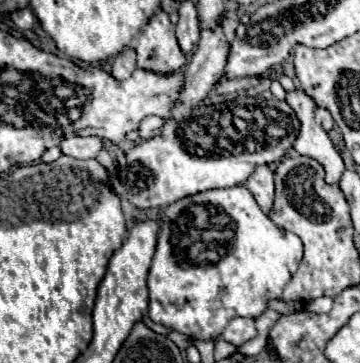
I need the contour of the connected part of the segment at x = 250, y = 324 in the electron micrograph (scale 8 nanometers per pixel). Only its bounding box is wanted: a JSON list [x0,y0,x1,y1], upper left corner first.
[220,317,256,347]

